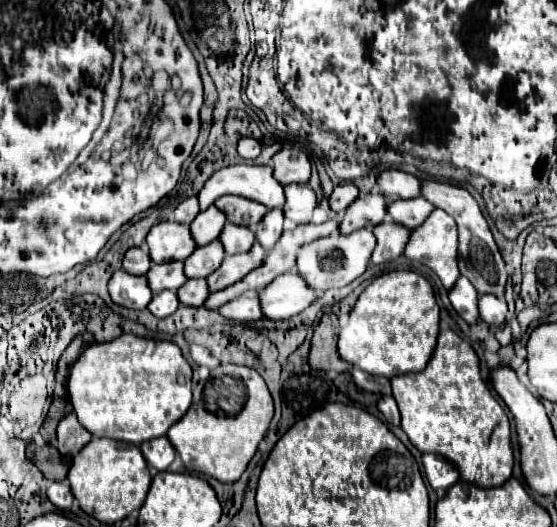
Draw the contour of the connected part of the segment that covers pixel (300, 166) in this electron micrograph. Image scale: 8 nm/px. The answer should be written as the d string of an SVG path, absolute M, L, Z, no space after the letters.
M282 149L272 157L274 179L280 185L290 183L308 183L310 179L310 159L304 151L298 149Z

